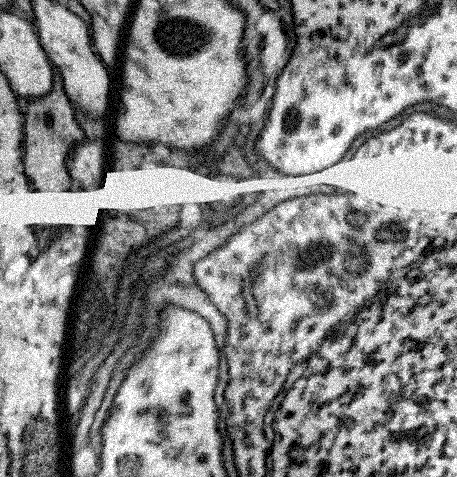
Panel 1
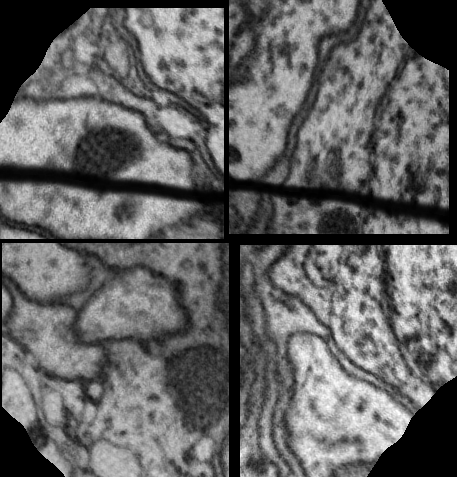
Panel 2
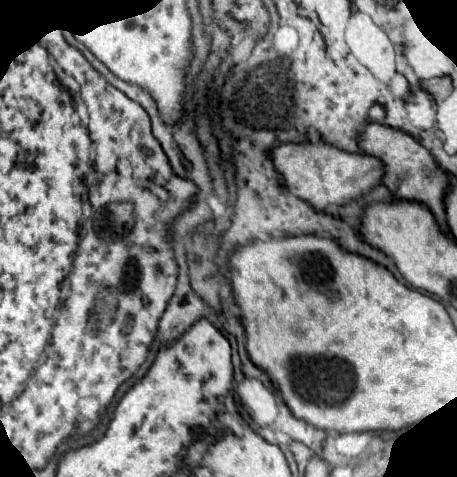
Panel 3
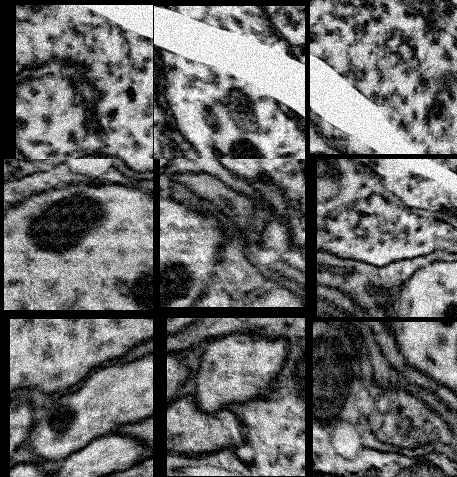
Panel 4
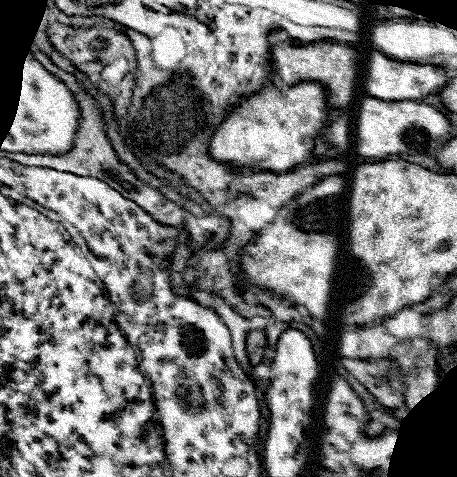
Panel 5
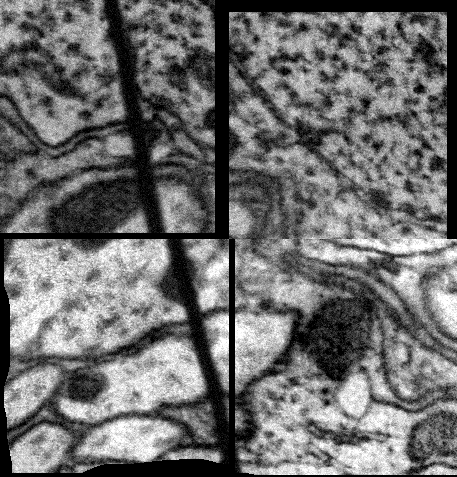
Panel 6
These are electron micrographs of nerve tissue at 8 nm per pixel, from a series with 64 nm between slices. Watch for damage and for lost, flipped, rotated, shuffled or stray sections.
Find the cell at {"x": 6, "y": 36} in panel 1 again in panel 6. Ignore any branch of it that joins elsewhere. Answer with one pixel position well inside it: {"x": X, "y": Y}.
{"x": 138, "y": 439}

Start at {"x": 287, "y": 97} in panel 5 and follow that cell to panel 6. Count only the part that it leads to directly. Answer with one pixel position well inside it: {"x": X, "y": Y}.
{"x": 248, "y": 344}

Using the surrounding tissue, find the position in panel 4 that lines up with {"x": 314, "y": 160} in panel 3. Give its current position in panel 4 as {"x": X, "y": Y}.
{"x": 243, "y": 373}

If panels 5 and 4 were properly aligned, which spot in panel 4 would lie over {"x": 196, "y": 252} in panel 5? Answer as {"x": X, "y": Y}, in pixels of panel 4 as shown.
{"x": 277, "y": 222}

